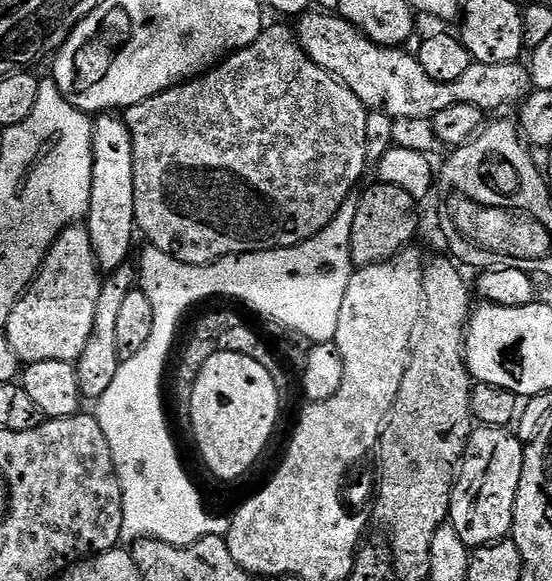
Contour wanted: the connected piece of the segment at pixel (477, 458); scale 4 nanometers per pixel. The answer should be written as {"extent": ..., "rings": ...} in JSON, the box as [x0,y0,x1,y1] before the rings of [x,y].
{"extent":[448,426,525,550],"rings":[[[480,426],[468,439],[468,448],[460,462],[456,485],[452,488],[448,520],[454,530],[458,530],[458,538],[462,538],[469,550],[496,544],[511,533],[525,447],[525,441],[520,441],[508,428]]]}

